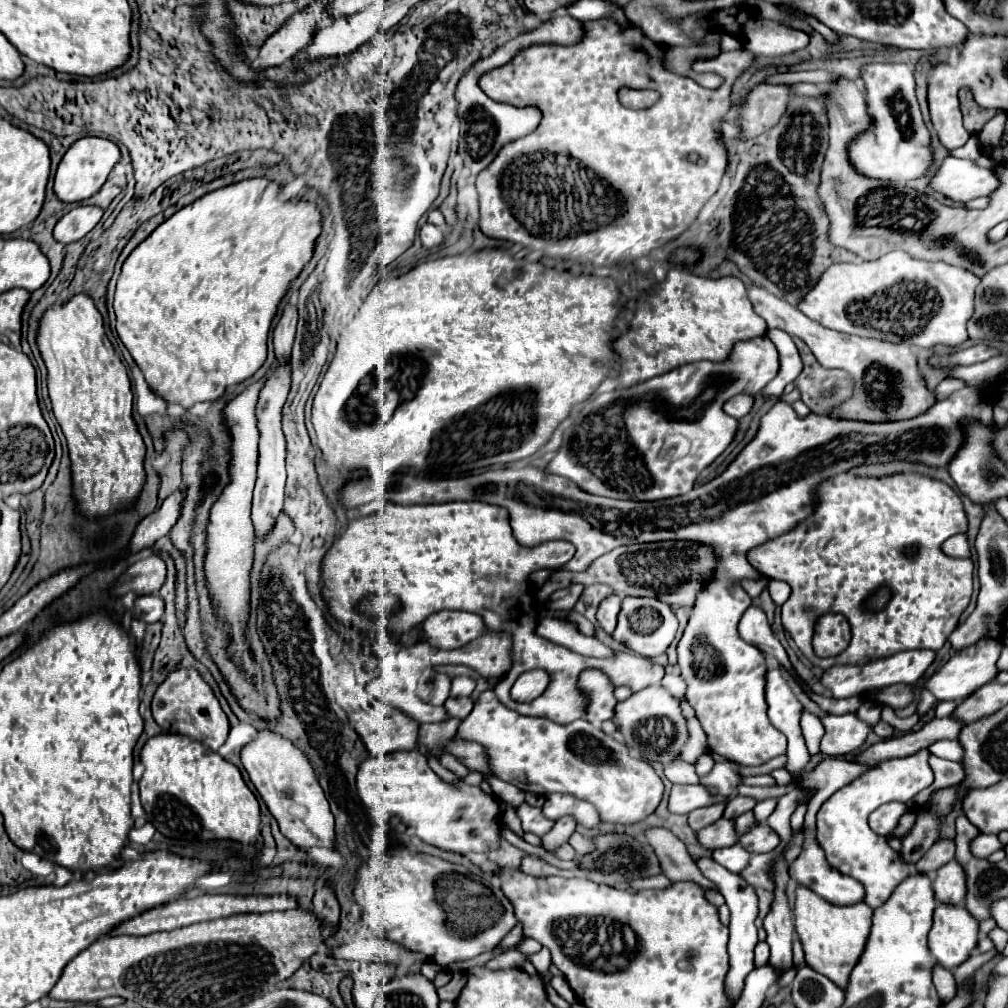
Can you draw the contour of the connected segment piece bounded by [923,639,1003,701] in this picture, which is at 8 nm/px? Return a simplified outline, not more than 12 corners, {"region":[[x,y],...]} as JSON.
{"region":[[1001,641],[959,651],[923,685],[937,699],[967,699],[991,683]]}

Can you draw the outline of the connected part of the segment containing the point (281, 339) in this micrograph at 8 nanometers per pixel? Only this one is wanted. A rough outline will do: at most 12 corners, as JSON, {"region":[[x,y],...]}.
{"region":[[287,303],[273,331],[279,359],[291,355],[297,307]]}

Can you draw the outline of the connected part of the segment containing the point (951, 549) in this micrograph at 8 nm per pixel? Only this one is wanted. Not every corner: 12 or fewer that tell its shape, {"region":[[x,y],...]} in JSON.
{"region":[[966,533],[949,538],[942,549],[947,555],[971,557]]}

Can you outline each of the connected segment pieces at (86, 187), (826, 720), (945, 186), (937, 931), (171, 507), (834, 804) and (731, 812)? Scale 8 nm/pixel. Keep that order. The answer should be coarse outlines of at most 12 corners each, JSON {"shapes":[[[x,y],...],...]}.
{"shapes":[[[83,137],[57,167],[55,195],[79,203],[117,161],[109,139]],[[857,713],[825,715],[820,751],[859,751],[873,729]],[[947,157],[931,181],[961,203],[991,195],[1001,179],[967,159]],[[937,905],[931,955],[945,969],[965,963],[979,923],[965,907]],[[185,485],[135,529],[129,551],[165,537],[181,515]],[[929,751],[887,759],[831,795],[817,843],[881,907],[911,875],[867,817],[933,783]],[[753,797],[729,799],[723,817],[735,819],[757,805]]]}

